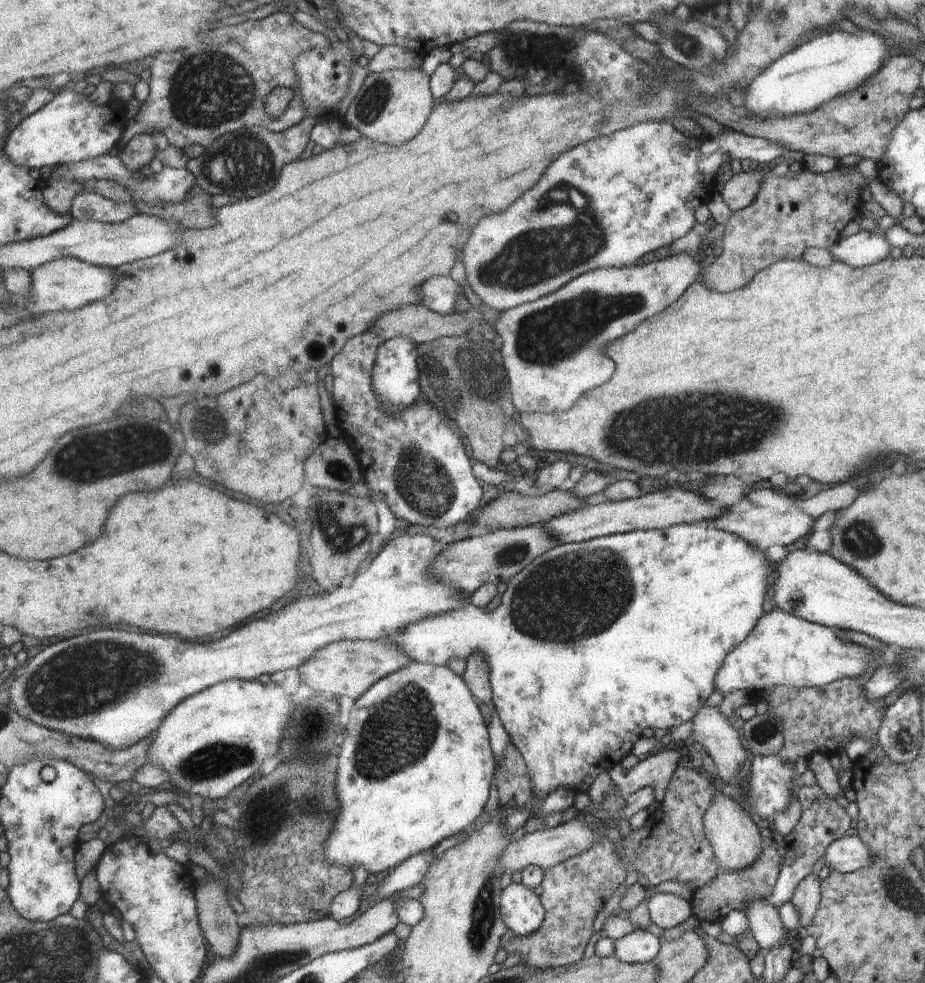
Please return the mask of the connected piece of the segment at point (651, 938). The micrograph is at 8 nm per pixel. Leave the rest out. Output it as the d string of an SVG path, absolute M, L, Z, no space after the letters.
M634 929L630 934L613 941L614 954L625 963L645 963L659 954L660 940L649 931Z

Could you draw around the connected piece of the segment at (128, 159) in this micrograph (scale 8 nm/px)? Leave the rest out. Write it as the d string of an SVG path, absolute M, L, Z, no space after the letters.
M144 133L134 137L124 151L120 153L132 173L138 174L142 168L146 168L154 162L154 158L158 157L160 153L156 143L152 133Z

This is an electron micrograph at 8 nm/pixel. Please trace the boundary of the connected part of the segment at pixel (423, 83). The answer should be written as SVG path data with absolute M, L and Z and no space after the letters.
M420 67L368 73L342 120L370 140L394 146L402 144L420 132L434 110L430 80L431 75Z

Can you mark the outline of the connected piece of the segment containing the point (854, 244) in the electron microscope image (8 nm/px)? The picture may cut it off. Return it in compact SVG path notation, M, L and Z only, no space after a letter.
M877 228L871 233L857 230L828 250L835 261L860 268L882 261L892 252L891 249L892 246L885 239L885 232Z

